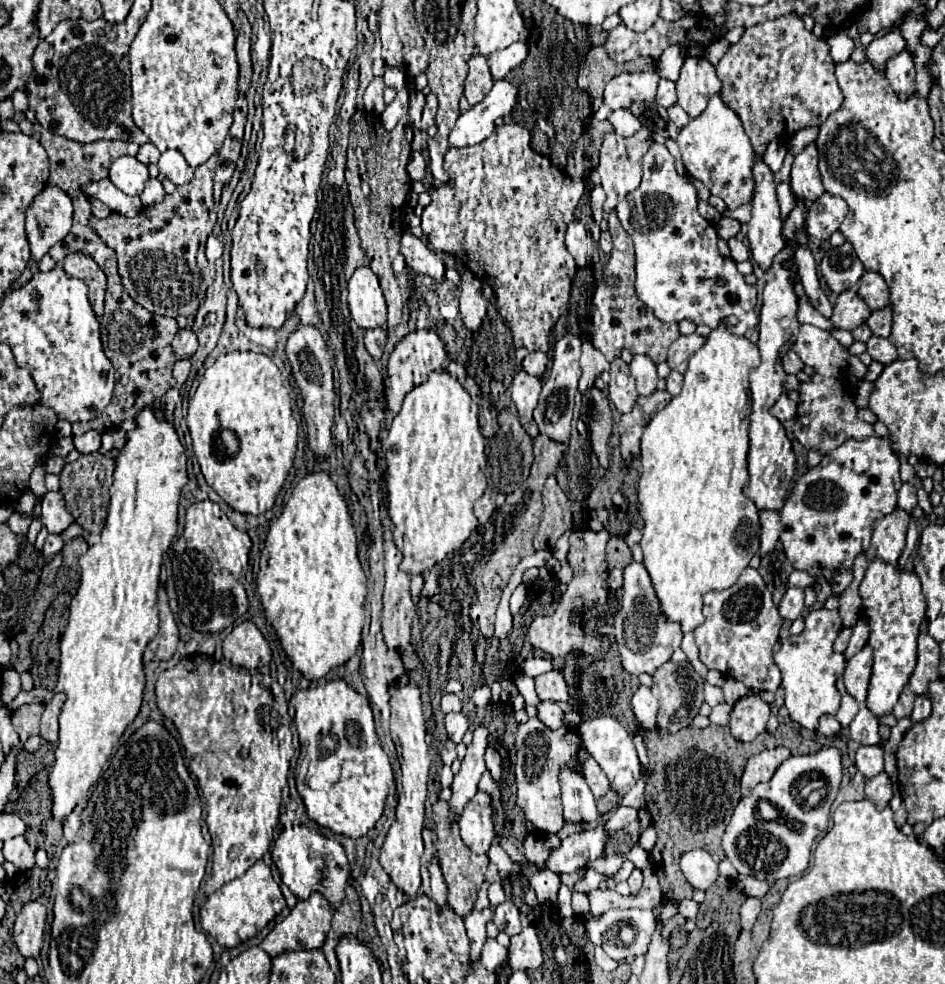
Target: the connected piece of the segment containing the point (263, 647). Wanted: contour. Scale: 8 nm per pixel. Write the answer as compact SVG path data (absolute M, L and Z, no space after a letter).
M243 622L223 640L223 656L241 668L261 668L271 662L271 648L253 622Z

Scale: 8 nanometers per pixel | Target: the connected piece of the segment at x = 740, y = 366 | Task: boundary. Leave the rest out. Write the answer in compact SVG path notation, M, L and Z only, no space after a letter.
M723 326L713 330L711 336L707 338L705 346L701 350L697 350L691 360L689 360L689 368L685 372L685 382L683 382L683 390L679 396L675 396L661 412L657 412L653 416L653 420L647 424L643 436L641 436L641 462L643 462L643 474L637 486L639 492L639 514L645 520L643 526L643 538L641 538L641 548L643 548L643 566L647 568L655 594L659 598L661 604L661 612L665 614L665 618L669 622L677 622L681 624L681 632L689 632L695 630L705 618L701 614L703 608L703 600L701 596L711 592L711 590L725 590L729 586L733 586L739 578L739 574L749 566L749 560L753 558L755 552L759 552L759 536L761 536L761 526L759 526L759 510L753 504L753 500L749 500L743 494L743 488L749 482L749 472L747 472L747 452L749 452L749 424L747 424L747 414L749 414L749 372L753 368L757 368L761 362L759 358L759 350L755 344L751 344L747 338L743 336L733 336L729 330L725 330Z

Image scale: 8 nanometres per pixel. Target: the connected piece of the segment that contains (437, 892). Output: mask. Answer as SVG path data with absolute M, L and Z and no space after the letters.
M433 858L429 872L431 872L431 892L433 892L431 898L437 906L445 906L447 904L447 886L445 886L445 880L441 876L441 868L439 868L437 858Z

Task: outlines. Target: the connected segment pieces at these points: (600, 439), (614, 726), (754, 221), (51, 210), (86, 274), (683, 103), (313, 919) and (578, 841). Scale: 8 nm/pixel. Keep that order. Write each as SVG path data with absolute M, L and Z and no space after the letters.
M591 386L583 392L583 408L581 408L581 420L587 424L593 452L599 458L599 464L607 468L609 464L609 436L613 428L611 408L605 394Z
M599 716L595 720L587 720L579 726L579 736L583 742L583 748L597 760L601 770L607 774L611 788L619 794L625 796L637 782L639 778L639 758L637 750L633 746L633 740L629 732L611 716Z
M755 156L753 160L753 180L755 180L755 188L753 188L753 200L751 200L751 220L749 220L749 232L747 232L747 240L749 240L749 248L753 258L757 260L757 264L763 270L771 268L771 262L775 258L775 254L783 248L783 236L781 236L781 214L779 214L779 202L777 202L777 194L775 194L775 176L771 172L771 168L763 162L763 158Z
M47 186L43 192L39 192L33 200L33 204L27 210L27 238L31 244L31 254L39 262L49 248L63 240L67 232L71 230L71 216L73 216L73 204L61 188Z
M73 252L73 256L67 256L63 262L65 274L69 278L79 278L89 288L89 304L93 308L95 316L103 314L103 298L105 298L105 284L107 278L97 266L97 262L81 252Z
M687 56L675 84L677 102L691 118L699 116L705 110L709 98L721 90L721 80L715 74L715 66L703 56Z
M313 892L309 900L299 900L297 906L291 910L291 914L267 934L267 938L261 942L261 948L271 958L279 956L283 952L289 952L289 950L315 950L315 948L321 948L325 938L327 938L327 932L331 930L331 918L333 918L333 910L331 910L329 902L319 892Z
M601 824L589 830L571 834L561 842L559 848L549 850L549 858L545 860L543 868L555 874L581 870L603 854L605 842L607 842L607 834L603 832Z

